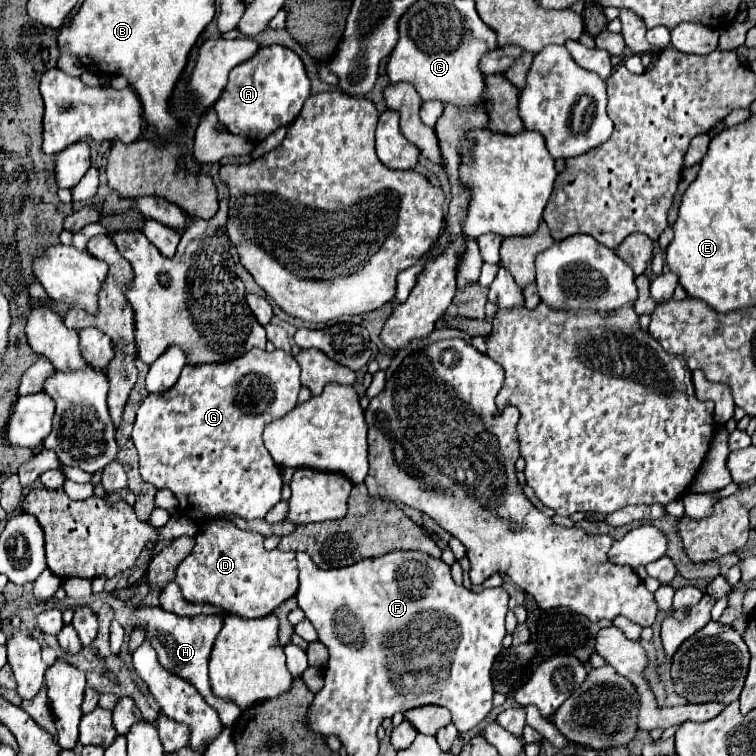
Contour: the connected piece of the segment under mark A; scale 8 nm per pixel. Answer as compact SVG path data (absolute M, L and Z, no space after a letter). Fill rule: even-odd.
M279 44L261 46L255 58L241 62L229 74L227 86L223 88L219 100L215 102L215 112L219 122L231 130L231 134L239 134L249 138L251 142L263 142L269 134L273 134L279 126L291 122L305 100L311 96L311 82L305 74L305 66L301 58Z

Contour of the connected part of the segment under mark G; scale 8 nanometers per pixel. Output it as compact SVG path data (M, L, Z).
M249 350L241 358L223 364L187 364L171 390L149 394L137 410L133 442L139 452L141 478L155 488L169 488L177 500L181 514L193 520L205 520L217 514L235 514L245 520L265 518L265 514L281 500L281 470L263 446L263 428L287 414L297 404L301 390L299 364L291 352L283 350Z

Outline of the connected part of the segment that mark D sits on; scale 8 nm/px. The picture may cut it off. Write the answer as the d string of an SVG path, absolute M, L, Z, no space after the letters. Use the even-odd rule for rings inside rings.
M231 520L207 522L197 536L193 552L179 564L175 576L189 602L213 604L241 618L263 618L297 594L295 552L265 550L261 534L239 530Z

